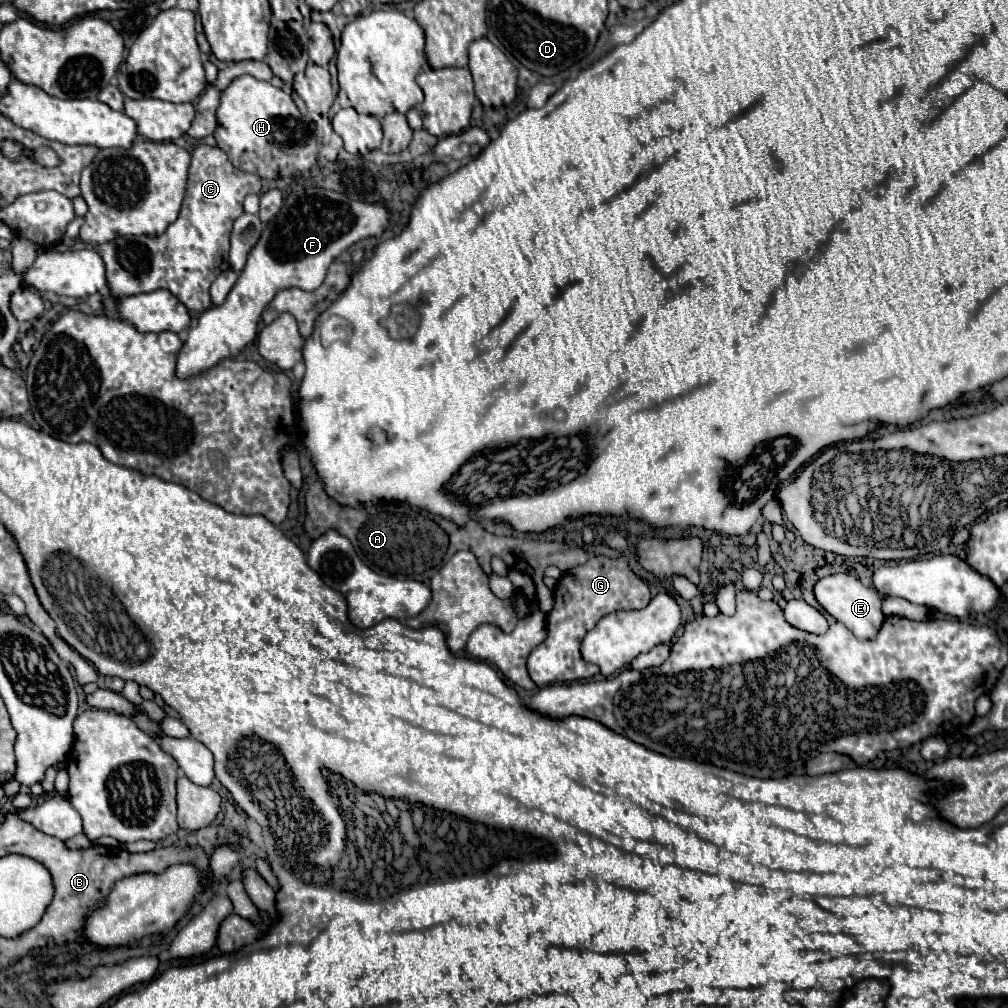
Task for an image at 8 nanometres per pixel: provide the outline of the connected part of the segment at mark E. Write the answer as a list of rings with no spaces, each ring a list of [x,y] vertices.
[[[835,574],[821,578],[815,584],[815,596],[819,604],[841,624],[845,624],[859,640],[873,640],[885,620],[881,612],[881,596],[873,588],[865,588],[855,576],[851,574]]]

